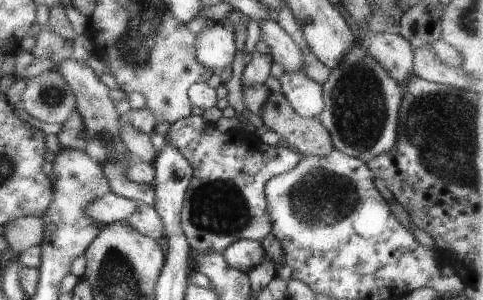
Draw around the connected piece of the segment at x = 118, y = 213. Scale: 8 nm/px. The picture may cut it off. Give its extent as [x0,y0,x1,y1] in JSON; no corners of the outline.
[87,192,138,225]

